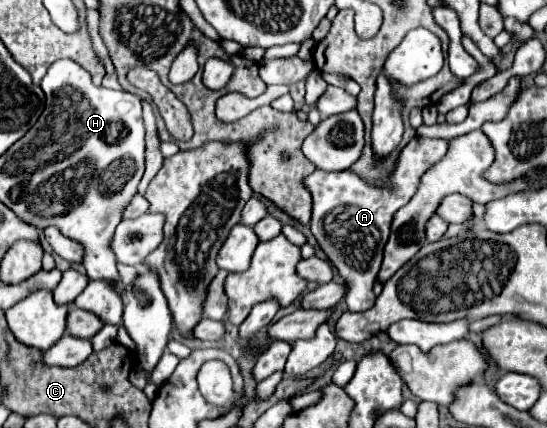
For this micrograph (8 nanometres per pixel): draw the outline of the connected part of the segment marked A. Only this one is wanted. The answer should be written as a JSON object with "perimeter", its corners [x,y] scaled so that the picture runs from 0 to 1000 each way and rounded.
{"perimeter":[[[775,318],[753,322],[731,355],[728,393],[713,421],[720,435],[717,444],[684,439],[636,397],[625,402],[574,397],[567,411],[559,411],[556,435],[574,463],[567,537],[581,561],[585,579],[592,584],[592,593],[600,598],[600,607],[614,621],[618,640],[625,645],[636,673],[633,706],[640,729],[662,729],[684,710],[687,692],[680,682],[680,664],[698,617],[698,589],[713,547],[720,495],[728,495],[728,486],[750,472],[757,449],[764,444],[771,407],[801,374],[808,374],[815,350],[819,350],[815,327],[790,327]]]}

